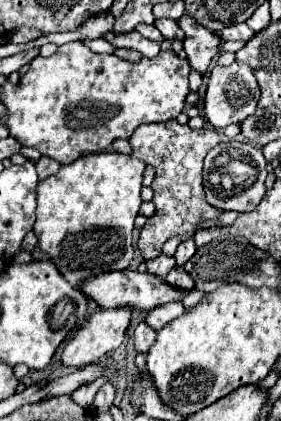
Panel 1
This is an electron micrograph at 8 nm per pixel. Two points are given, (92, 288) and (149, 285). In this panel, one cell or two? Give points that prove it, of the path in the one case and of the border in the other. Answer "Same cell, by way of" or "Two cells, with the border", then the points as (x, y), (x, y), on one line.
Same cell, by way of (141, 298)

